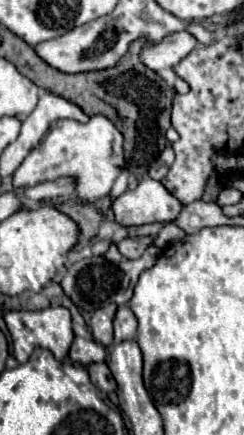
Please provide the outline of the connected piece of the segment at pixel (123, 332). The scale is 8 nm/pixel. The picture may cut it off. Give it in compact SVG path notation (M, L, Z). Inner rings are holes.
M120 305L114 317L114 343L134 341L134 339L136 339L136 317L126 305Z

